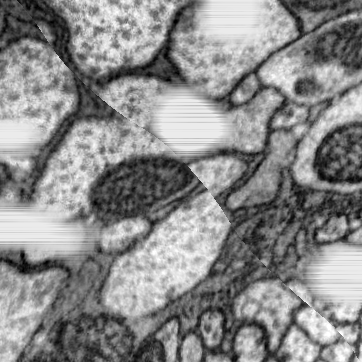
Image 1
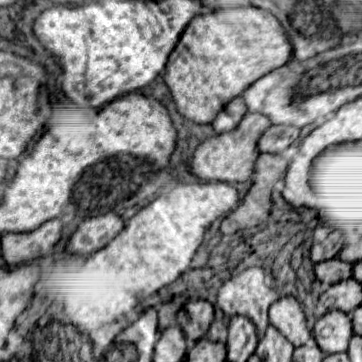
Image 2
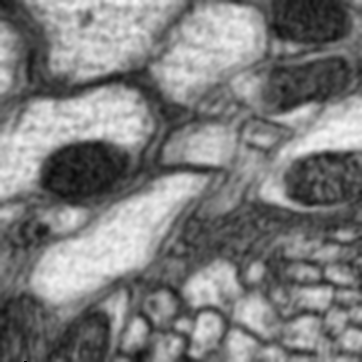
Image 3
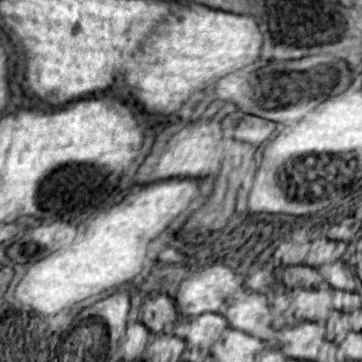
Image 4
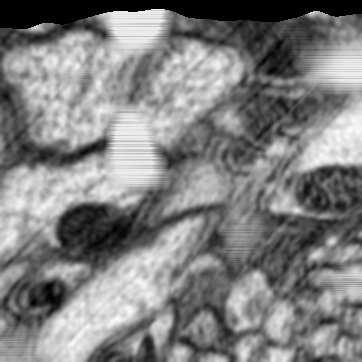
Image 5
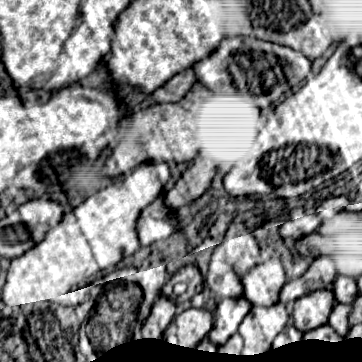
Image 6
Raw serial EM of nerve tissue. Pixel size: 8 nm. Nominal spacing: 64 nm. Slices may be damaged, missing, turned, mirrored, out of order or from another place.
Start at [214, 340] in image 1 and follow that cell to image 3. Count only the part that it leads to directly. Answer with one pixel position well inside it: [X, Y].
[161, 307]

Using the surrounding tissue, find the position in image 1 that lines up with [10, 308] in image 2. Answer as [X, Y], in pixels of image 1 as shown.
[24, 308]

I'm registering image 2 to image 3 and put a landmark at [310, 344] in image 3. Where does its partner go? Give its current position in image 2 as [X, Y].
[334, 342]

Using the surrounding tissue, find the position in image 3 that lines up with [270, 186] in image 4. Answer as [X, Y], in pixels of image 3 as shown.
[269, 183]

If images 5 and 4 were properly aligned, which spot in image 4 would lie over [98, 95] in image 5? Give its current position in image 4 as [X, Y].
[87, 43]

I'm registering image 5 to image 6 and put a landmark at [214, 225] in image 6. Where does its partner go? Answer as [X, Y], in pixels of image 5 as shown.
[253, 249]

